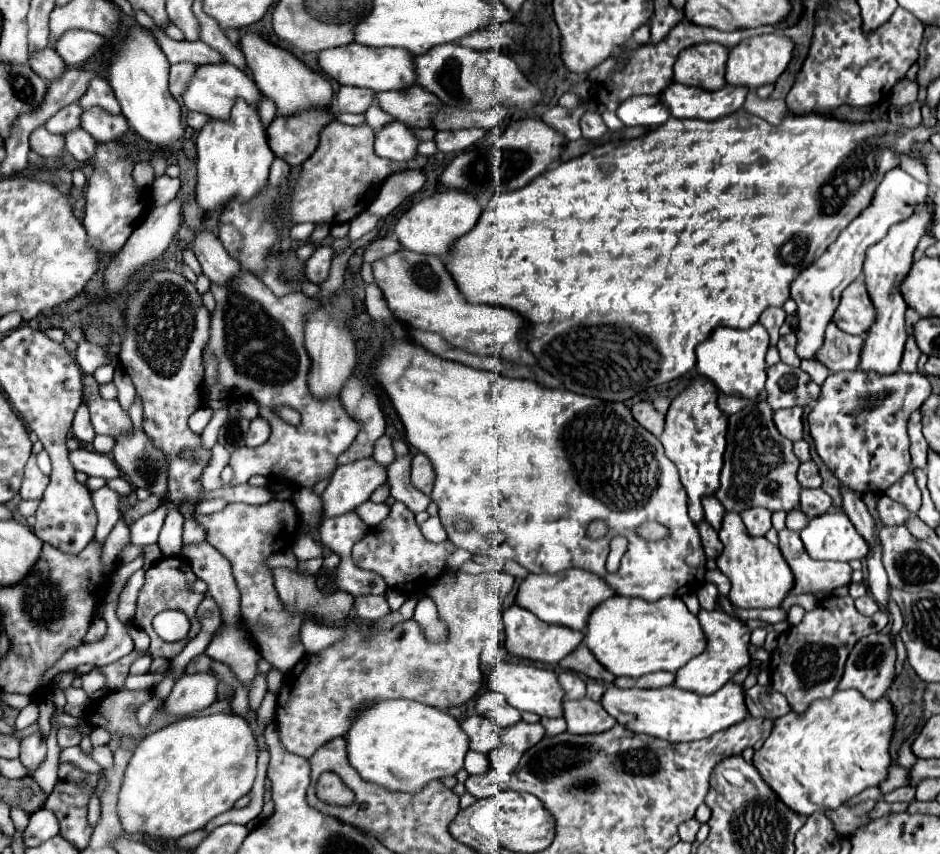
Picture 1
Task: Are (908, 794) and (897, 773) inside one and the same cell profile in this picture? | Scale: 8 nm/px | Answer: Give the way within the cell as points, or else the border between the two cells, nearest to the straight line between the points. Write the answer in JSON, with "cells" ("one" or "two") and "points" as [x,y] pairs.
{"cells":"two","points":[[884,795],[889,794],[889,792],[893,792],[893,790],[897,790],[897,788],[903,788],[905,786],[912,785]]}

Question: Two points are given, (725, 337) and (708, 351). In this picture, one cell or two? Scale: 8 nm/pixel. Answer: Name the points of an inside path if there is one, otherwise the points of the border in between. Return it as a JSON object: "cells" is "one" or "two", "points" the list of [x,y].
{"cells":"one","points":[[717,345]]}

